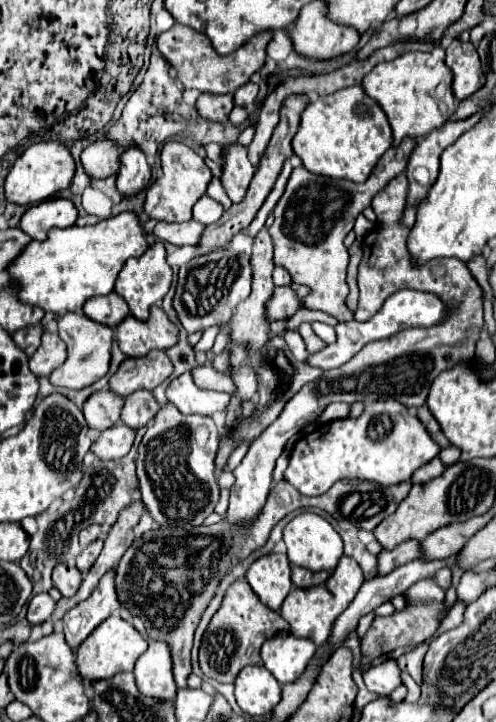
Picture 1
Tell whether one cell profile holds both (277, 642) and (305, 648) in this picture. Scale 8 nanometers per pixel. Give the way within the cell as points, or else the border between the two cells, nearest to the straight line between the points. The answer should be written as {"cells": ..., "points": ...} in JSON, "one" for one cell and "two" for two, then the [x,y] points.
{"cells":"one","points":[[281,651],[299,643]]}

